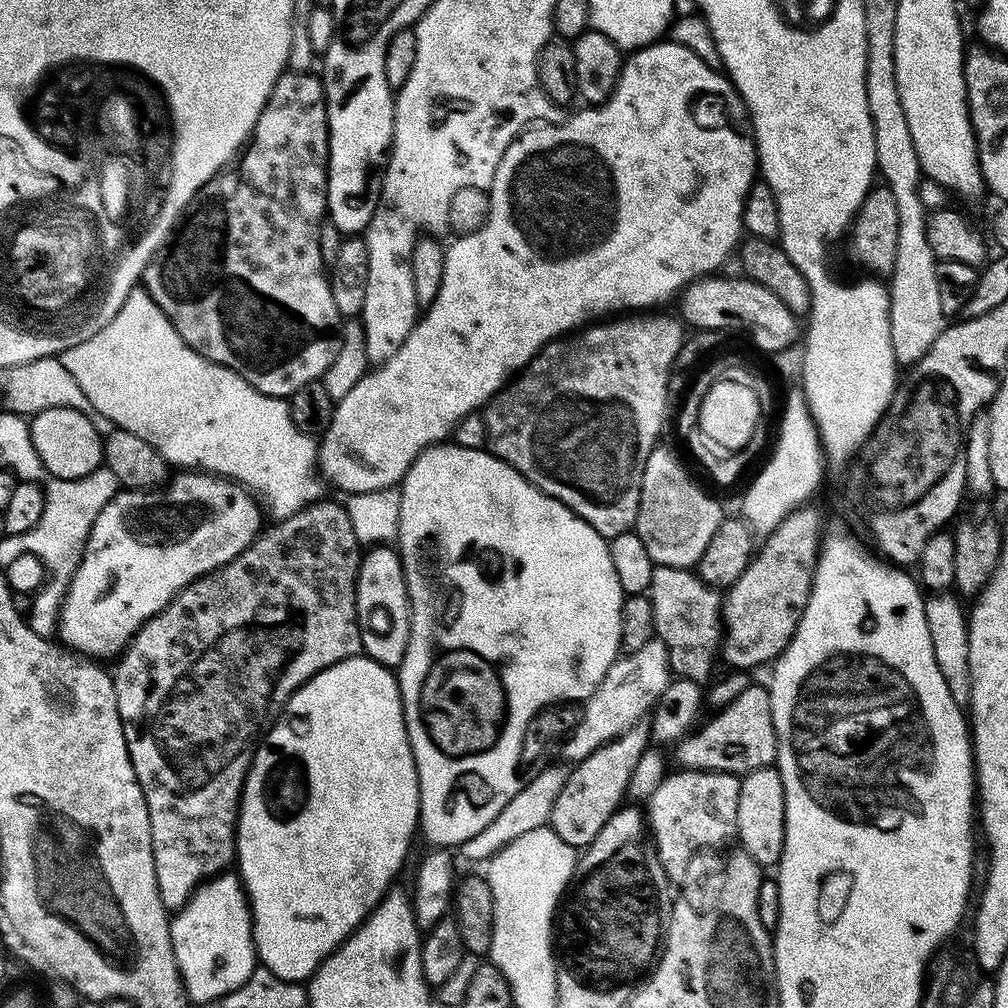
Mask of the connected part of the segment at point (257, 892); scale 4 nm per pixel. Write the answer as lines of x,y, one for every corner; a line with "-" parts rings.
363,654
359,656
351,656
342,662
338,662
334,666
330,666
326,670
322,670
318,674
314,674
314,678
310,678
300,687
288,700
288,704
281,712
279,720
268,729
263,740
260,741
256,749
256,757
252,759
252,765
248,771
248,776
244,780
244,793
240,796
240,817
236,819
236,855
234,857
235,867
238,869
238,875
243,883
244,891
248,894
248,907
252,909
252,940
256,944
256,954
259,963
265,968
269,968
273,974
283,980
294,980
304,982
311,977
312,973
319,968
322,961
325,960
331,952
335,952
353,932
356,931
358,925
362,924
365,918
373,912
380,904
380,899
390,891
393,887
396,875
400,872
400,867
404,864
404,859
408,856
408,843
415,837
418,832
418,821
420,818
420,783
418,782
418,774
416,773
416,763
414,762
414,754
412,747
408,741
408,731
404,725
404,707
400,701
400,685
397,677
394,675
393,669
382,666
378,662
374,662
369,656

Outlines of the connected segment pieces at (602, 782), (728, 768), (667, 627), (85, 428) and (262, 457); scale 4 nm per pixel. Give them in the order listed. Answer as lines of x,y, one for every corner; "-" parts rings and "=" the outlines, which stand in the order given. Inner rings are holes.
639,722
618,734
610,742
598,746
594,754
575,761
565,775
562,790
558,790
558,799
554,802
554,810
550,810
548,824
570,847
583,850
594,838
598,838
598,830
610,822
613,814
621,808
628,796
630,774
638,766
642,754
650,746
650,728
647,723
=
753,684
722,711
710,716
702,734
690,737
676,748
677,765
684,768
703,768
710,772
743,774
755,768
775,765
777,734
773,724
773,706
765,685
=
657,565
648,597
654,610
654,634
667,646
673,673
681,679
705,683
710,678
714,652
717,653
722,640
721,593
689,569
=
69,408
44,409
31,417
30,427
34,450
38,450
38,458
42,458
44,471
49,477
77,480
104,464
104,441
86,414
78,414
78,410
=
142,286
132,288
130,294
126,294
126,298
118,305
114,316
106,322
106,326
102,330
98,330
98,334
94,334
94,338
86,338
86,342
78,342
78,346
63,349
58,358
62,362
62,366
66,366
66,370
70,370
74,382
78,382
78,386
82,386
82,394
86,394
86,398
90,398
90,402
94,402
94,410
98,410
98,414
106,414
106,418
110,418
113,426
130,430
130,434
138,434
138,438
146,438
146,442
150,442
150,446
154,446
154,450
158,450
158,454
162,454
162,458
177,469
210,472
214,476
223,476
238,484
243,484
249,492
258,497
263,511
267,515
269,512
273,521
285,520
290,514
302,510
307,504
315,504
317,500
321,499
320,484
322,485
322,480
317,472
317,441
311,436
302,434
298,430
298,426
294,426
287,403
279,396
262,394
257,388
250,386
250,382
243,380
240,373
235,372
233,368
224,368
195,352
181,338
178,330
174,330
170,318
166,318
166,314
162,314
158,302
154,302
154,298
150,298
150,294

